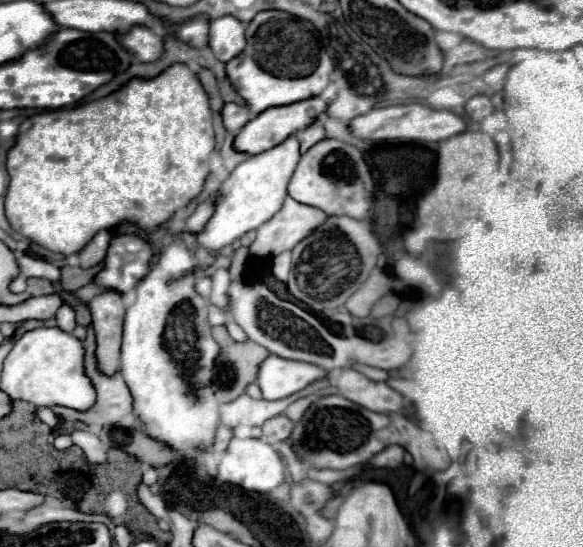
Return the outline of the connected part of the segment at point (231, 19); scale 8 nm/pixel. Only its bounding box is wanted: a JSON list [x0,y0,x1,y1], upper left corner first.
[209,16,245,62]

